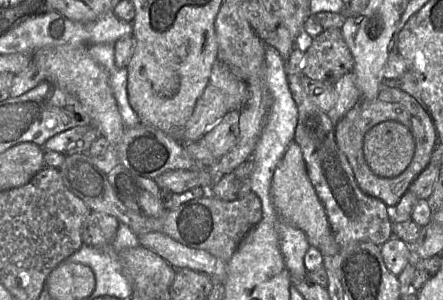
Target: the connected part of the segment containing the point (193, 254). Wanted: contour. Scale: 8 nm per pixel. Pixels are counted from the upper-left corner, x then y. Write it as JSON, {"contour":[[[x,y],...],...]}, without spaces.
{"contour":[[[160,232],[137,236],[140,245],[154,251],[176,269],[204,272],[215,282],[222,282],[225,278],[227,262],[205,250],[187,246]]]}

